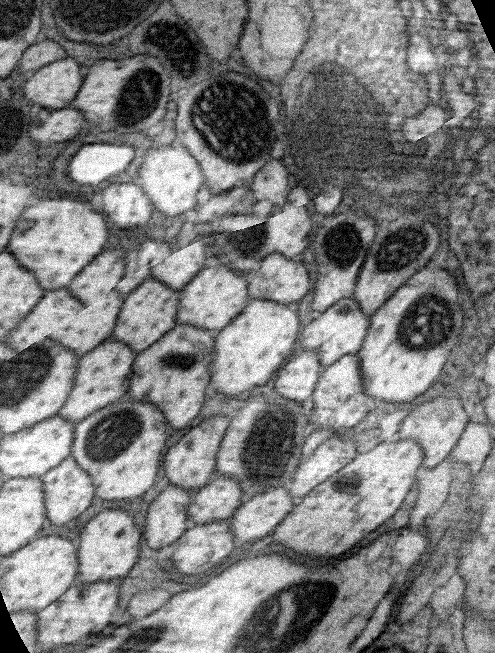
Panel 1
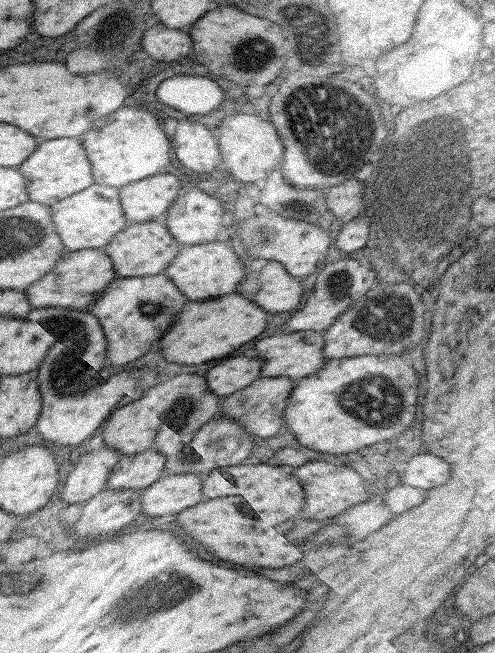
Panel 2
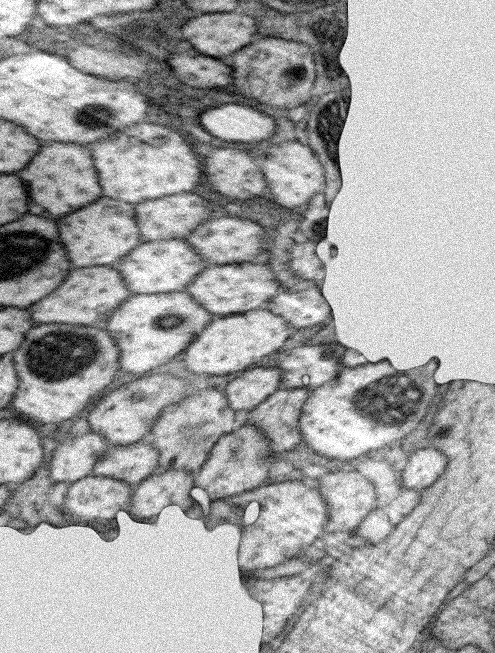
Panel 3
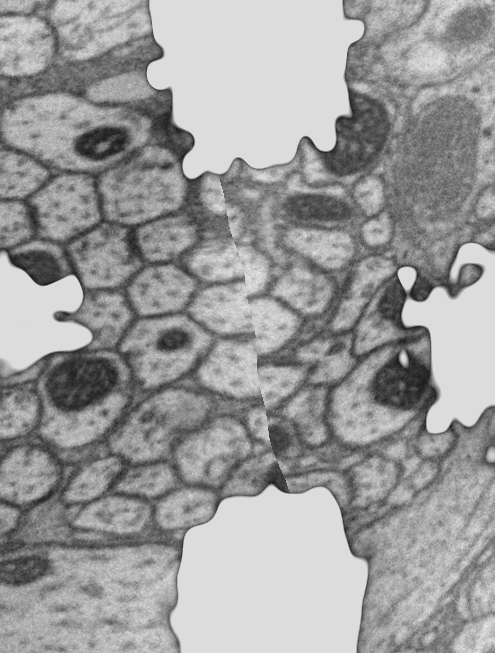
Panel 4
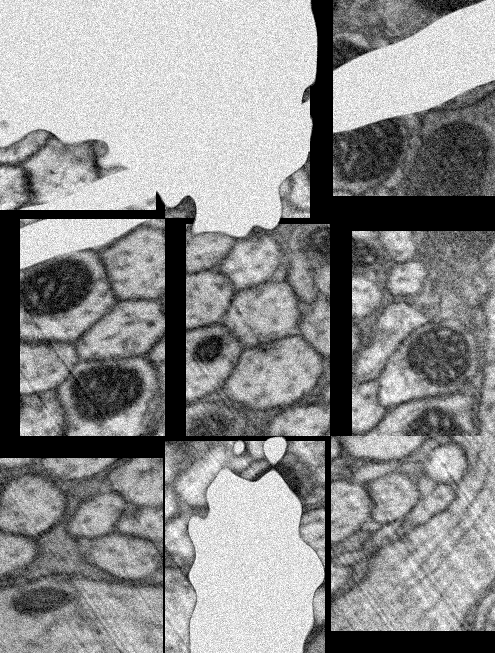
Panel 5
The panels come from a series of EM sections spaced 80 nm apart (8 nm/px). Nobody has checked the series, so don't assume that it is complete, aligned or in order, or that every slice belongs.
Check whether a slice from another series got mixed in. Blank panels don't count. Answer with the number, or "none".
none

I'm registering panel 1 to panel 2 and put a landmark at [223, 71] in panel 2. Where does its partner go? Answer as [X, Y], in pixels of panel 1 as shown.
[127, 124]

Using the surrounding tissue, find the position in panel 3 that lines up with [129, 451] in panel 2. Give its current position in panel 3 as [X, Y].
[114, 439]

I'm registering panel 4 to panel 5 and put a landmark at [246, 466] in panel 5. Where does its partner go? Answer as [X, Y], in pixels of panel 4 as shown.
[253, 454]

